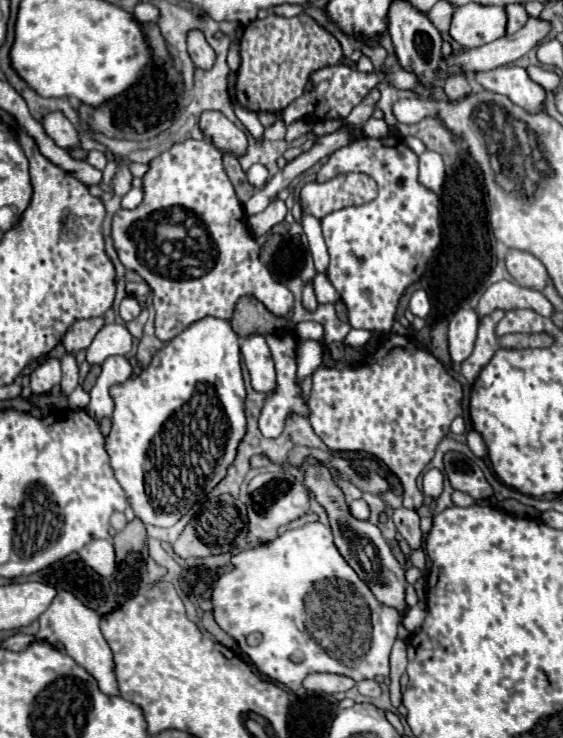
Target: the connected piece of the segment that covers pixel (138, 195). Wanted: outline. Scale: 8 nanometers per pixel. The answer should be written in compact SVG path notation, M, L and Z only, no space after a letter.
M132 188L132 190L122 198L122 206L124 206L126 210L134 210L134 208L138 208L138 206L142 204L142 198L144 198L142 190L140 190L140 188Z

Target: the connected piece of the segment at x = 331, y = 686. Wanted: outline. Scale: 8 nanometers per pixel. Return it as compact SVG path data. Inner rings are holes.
M310 674L304 678L302 686L308 692L326 692L326 694L338 694L338 692L348 692L356 682L346 676L338 674Z

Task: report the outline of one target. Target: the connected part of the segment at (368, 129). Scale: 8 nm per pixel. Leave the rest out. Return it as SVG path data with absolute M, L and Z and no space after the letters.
M370 120L362 130L370 138L384 138L384 136L388 136L388 126L382 120Z

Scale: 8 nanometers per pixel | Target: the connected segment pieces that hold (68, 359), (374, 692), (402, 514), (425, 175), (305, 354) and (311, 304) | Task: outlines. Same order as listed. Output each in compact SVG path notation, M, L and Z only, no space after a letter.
M66 354L62 358L62 382L60 382L60 388L62 388L62 396L70 396L78 386L78 364L76 364L76 358Z
M362 680L362 682L358 684L358 690L360 690L360 694L366 696L366 698L378 698L378 696L382 694L382 690L380 690L380 686L378 686L376 680Z
M398 508L394 510L394 524L398 532L404 536L410 548L422 546L422 532L420 532L420 516L412 508Z
M426 150L420 154L420 182L426 188L441 194L444 186L444 160L438 152Z
M300 340L298 342L298 372L296 382L302 384L318 366L322 364L322 346L314 340Z
M308 284L308 286L304 288L302 306L304 306L304 310L308 310L308 312L316 312L316 308L318 308L318 302L316 302L316 296L314 296L314 290L312 290L312 284Z

